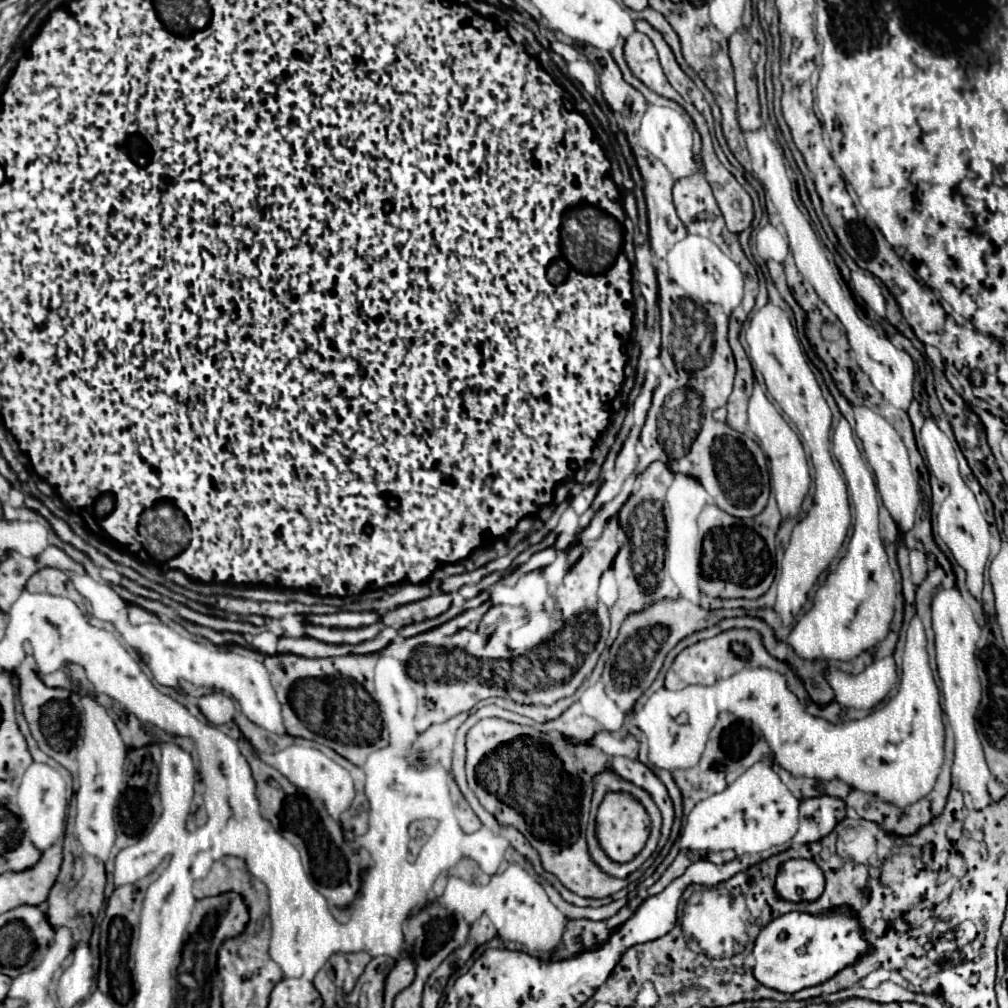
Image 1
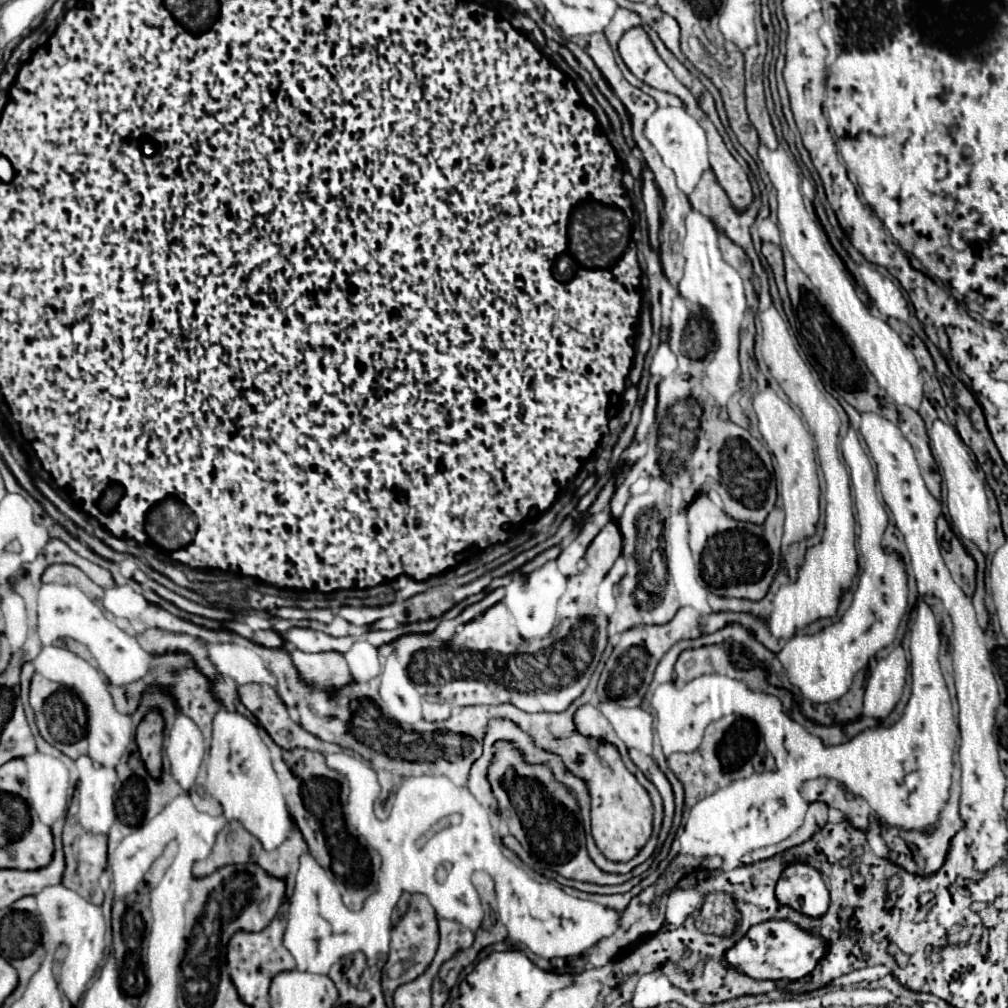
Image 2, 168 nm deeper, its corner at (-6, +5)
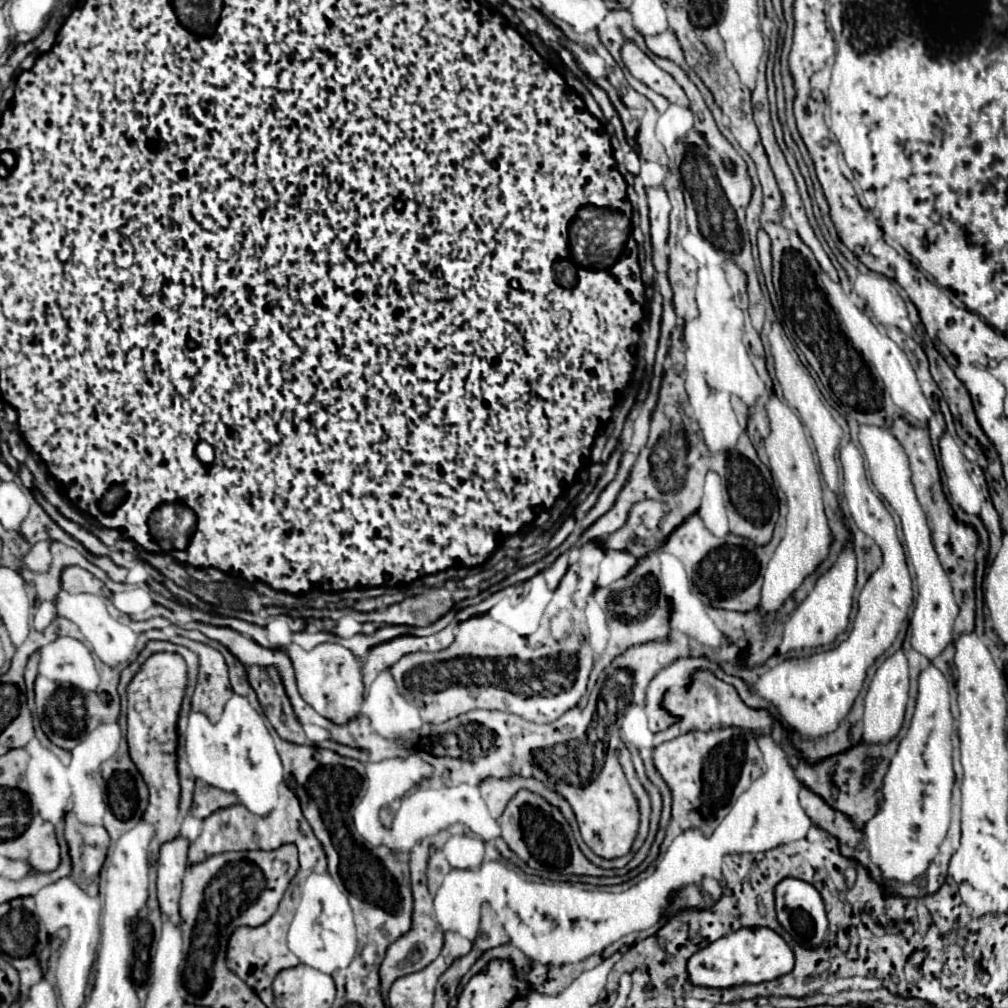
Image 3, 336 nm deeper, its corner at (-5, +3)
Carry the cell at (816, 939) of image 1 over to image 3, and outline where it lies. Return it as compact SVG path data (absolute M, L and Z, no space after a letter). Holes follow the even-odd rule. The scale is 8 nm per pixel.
M767 927L739 929L733 931L707 947L699 949L689 957L687 973L689 981L697 987L713 987L713 989L729 989L743 983L763 983L773 981L793 969L793 951L789 945Z

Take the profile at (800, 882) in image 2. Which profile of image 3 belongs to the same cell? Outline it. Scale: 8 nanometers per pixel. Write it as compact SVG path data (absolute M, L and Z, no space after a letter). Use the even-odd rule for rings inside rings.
M783 879L775 889L775 907L777 907L777 921L781 923L781 927L805 949L815 949L825 941L827 935L825 905L813 885L799 879Z

